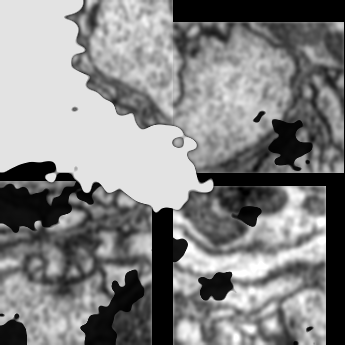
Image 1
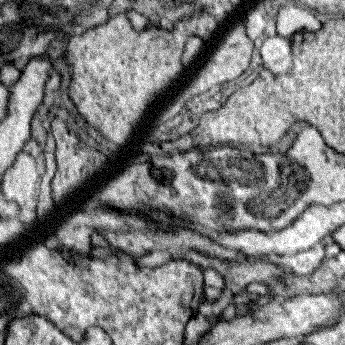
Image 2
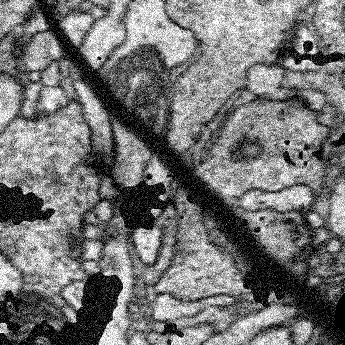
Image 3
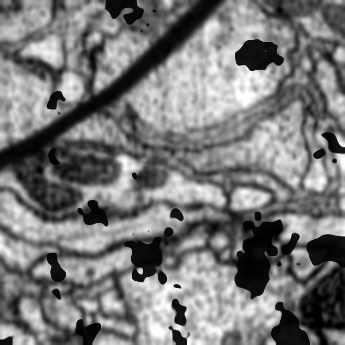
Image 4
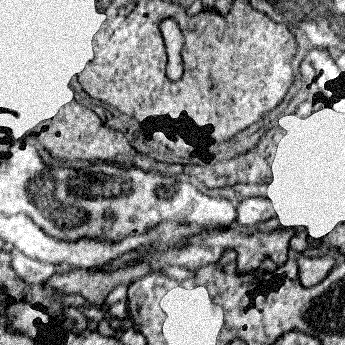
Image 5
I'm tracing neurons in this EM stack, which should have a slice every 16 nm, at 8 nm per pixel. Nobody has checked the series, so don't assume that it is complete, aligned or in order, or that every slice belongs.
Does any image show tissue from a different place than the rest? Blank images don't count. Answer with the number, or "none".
none

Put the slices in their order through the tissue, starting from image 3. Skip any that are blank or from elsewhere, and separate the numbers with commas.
3, 4, 1, 5, 2

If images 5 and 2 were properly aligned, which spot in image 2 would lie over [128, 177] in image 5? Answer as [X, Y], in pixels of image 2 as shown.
[200, 160]

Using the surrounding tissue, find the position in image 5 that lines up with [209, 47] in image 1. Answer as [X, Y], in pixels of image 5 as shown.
[211, 25]

